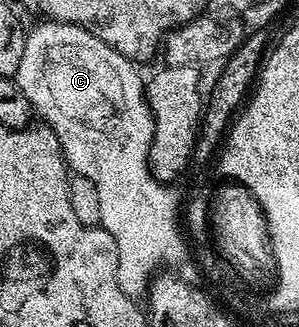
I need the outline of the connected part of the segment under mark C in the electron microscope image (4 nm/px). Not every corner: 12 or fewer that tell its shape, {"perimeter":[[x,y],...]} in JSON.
{"perimeter":[[49,18],[16,85],[100,197],[116,282],[182,252],[139,65]]}

